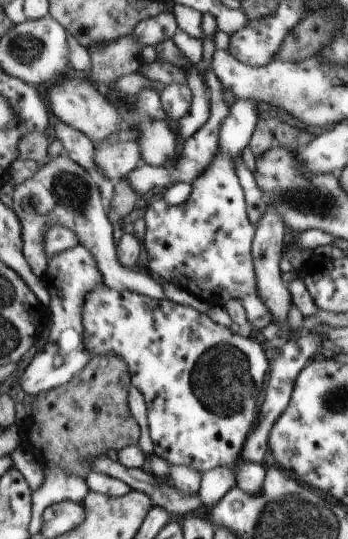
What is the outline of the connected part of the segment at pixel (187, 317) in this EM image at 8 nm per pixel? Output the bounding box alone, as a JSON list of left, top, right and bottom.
[82,285,268,495]

